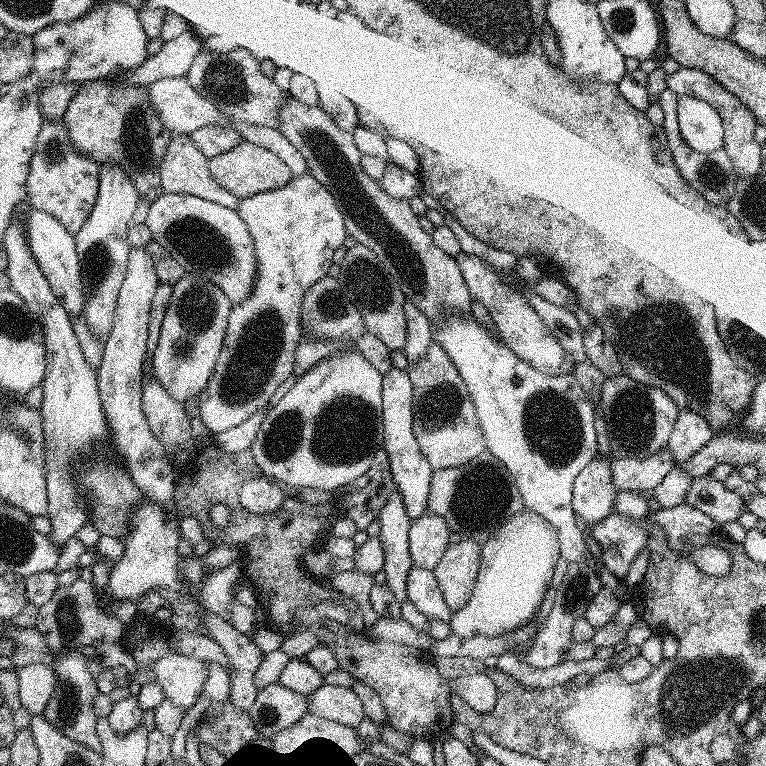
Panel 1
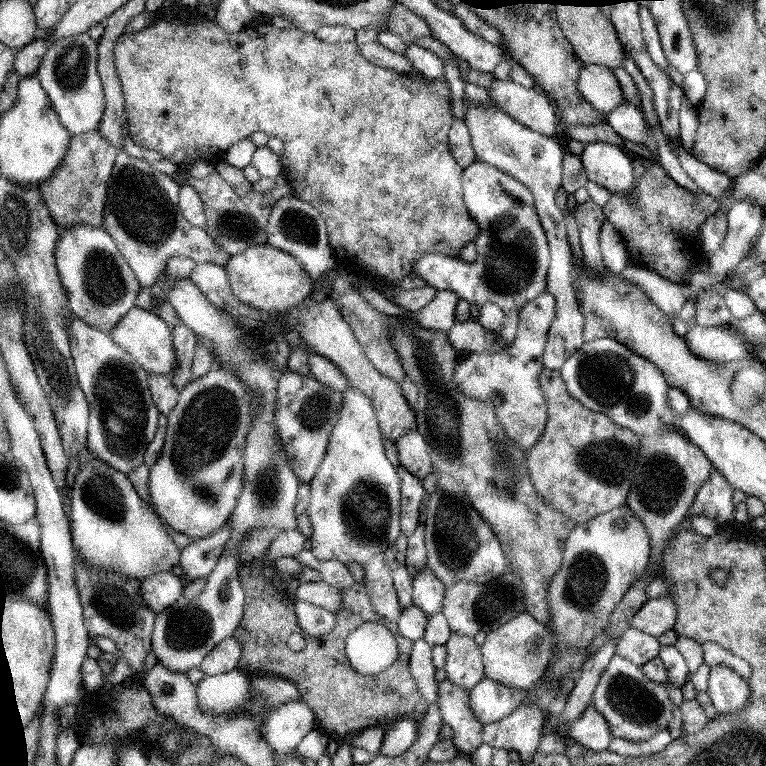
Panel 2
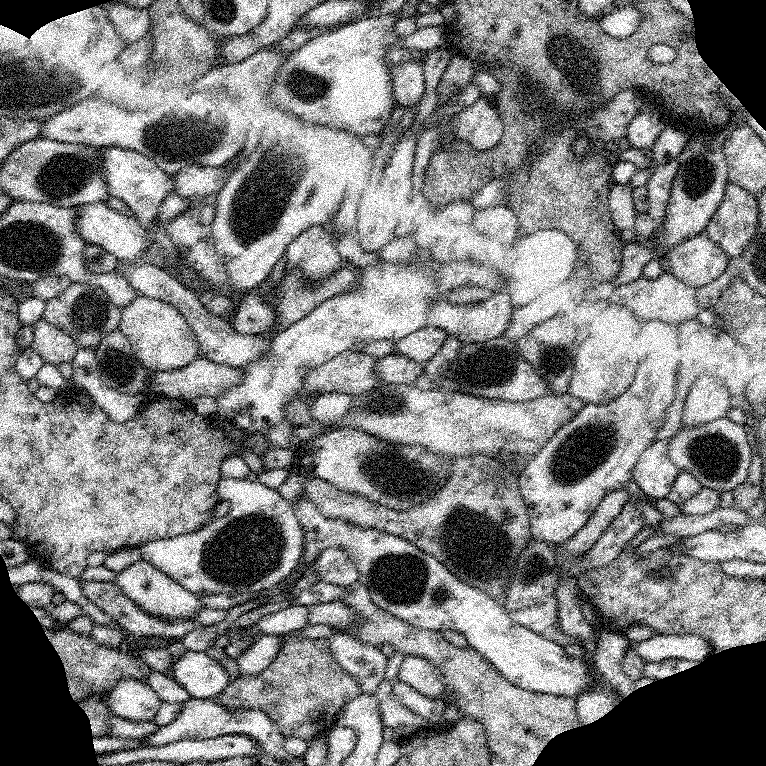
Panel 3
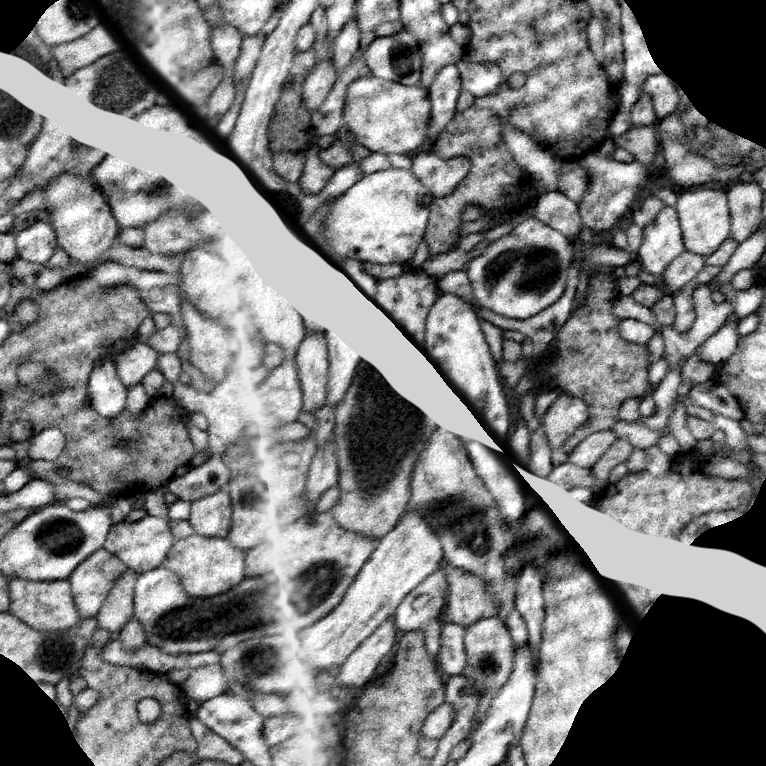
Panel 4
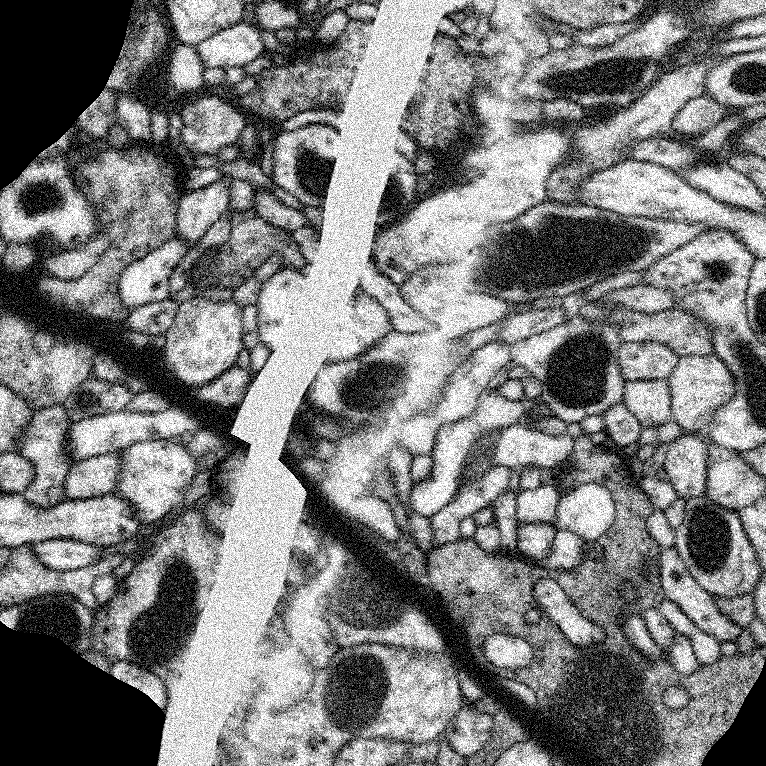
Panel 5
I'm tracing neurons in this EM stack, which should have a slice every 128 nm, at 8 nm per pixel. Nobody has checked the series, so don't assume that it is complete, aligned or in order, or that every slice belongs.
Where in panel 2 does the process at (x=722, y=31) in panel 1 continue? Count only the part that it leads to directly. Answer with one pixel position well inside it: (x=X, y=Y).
(x=599, y=85)

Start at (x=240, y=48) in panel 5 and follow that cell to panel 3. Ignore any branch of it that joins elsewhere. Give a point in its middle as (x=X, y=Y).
(x=201, y=675)

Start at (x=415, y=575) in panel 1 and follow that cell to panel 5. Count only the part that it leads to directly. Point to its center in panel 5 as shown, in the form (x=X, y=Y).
(x=708, y=276)

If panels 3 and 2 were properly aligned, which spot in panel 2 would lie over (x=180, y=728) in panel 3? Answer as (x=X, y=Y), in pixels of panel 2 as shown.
(x=636, y=113)

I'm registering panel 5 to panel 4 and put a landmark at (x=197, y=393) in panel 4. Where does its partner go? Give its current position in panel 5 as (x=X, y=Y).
(x=529, y=455)

